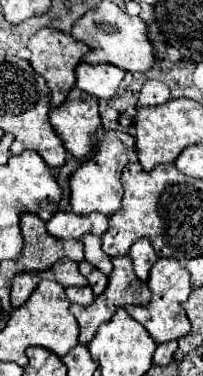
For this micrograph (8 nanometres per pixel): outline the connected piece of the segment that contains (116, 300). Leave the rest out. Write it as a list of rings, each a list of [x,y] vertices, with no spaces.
[[[118,256],[118,258],[112,258],[112,264],[114,264],[114,270],[112,270],[112,274],[108,276],[108,286],[106,286],[106,290],[100,294],[100,296],[96,296],[94,298],[94,292],[92,292],[92,288],[90,286],[82,286],[82,288],[66,288],[66,294],[68,294],[68,298],[74,302],[72,306],[70,306],[70,312],[74,314],[74,318],[78,320],[78,324],[80,324],[80,342],[82,344],[88,344],[92,338],[94,338],[94,334],[96,334],[96,330],[98,330],[98,326],[100,324],[104,324],[104,322],[108,322],[112,316],[114,316],[114,312],[116,312],[116,308],[118,306],[126,306],[126,304],[146,304],[148,300],[150,300],[150,296],[152,296],[152,292],[150,292],[150,288],[146,286],[146,282],[142,282],[142,280],[138,280],[136,278],[136,274],[134,274],[134,270],[132,270],[132,260],[130,260],[130,256]]]

